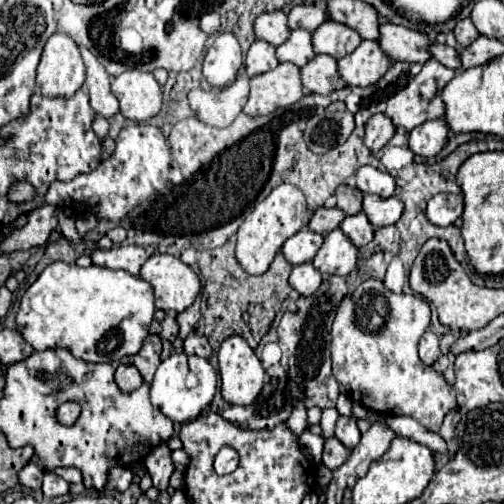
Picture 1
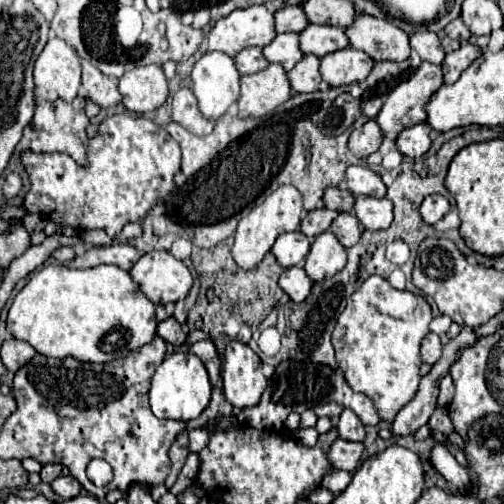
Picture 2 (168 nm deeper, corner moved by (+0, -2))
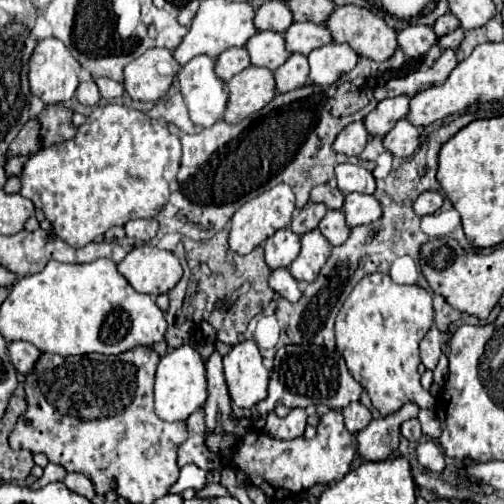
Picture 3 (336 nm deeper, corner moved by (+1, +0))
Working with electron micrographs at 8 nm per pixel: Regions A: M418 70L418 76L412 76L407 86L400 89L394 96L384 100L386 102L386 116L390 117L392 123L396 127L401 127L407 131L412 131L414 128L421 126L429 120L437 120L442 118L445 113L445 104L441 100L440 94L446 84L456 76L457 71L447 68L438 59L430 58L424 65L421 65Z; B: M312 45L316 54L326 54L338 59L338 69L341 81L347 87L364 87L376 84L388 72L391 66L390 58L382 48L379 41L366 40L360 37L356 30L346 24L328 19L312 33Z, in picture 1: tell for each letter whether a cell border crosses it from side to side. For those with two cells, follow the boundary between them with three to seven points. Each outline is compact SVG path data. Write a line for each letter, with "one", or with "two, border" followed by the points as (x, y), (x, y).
A: one
B: two, border (362, 39), (352, 51), (338, 59)

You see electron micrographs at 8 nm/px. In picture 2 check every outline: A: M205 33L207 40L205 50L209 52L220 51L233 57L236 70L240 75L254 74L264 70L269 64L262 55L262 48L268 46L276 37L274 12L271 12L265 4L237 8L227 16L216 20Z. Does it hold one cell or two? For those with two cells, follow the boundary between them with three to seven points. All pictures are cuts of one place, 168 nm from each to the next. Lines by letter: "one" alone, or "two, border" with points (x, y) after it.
A: two, border (261, 48), (256, 45), (244, 47), (233, 57)

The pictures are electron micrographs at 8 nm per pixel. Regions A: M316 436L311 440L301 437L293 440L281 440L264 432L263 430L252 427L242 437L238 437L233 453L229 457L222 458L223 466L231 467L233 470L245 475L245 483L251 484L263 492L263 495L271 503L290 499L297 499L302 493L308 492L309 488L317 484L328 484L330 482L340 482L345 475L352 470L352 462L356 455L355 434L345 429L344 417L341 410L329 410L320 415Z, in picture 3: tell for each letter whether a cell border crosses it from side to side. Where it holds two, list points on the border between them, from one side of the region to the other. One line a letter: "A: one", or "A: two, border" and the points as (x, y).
A: one

